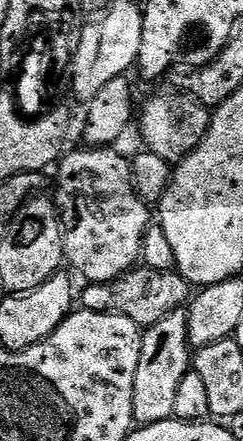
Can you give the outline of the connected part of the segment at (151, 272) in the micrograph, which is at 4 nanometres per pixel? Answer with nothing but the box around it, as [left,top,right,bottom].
[78,266,193,330]

